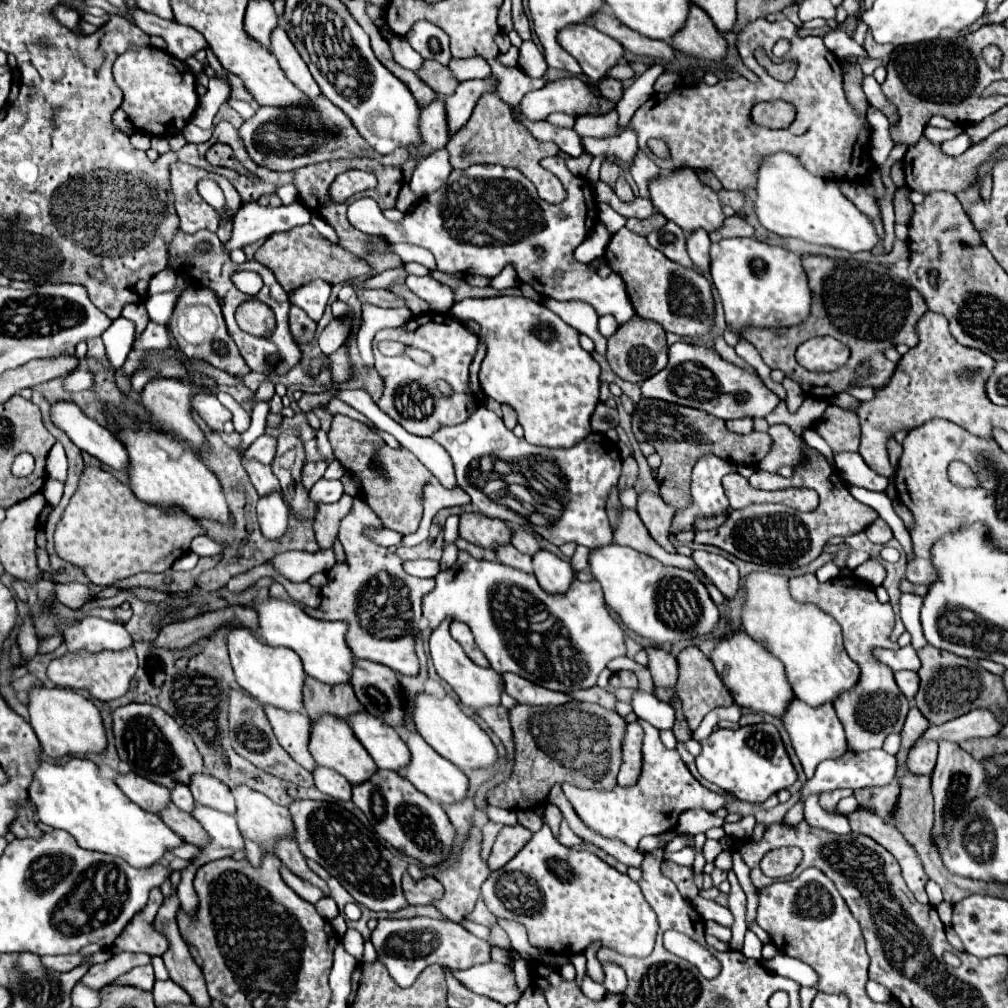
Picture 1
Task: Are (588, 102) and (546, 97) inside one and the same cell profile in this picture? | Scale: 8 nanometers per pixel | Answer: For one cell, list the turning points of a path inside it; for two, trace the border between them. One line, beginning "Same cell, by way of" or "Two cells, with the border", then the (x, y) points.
Same cell, by way of (566, 90)

